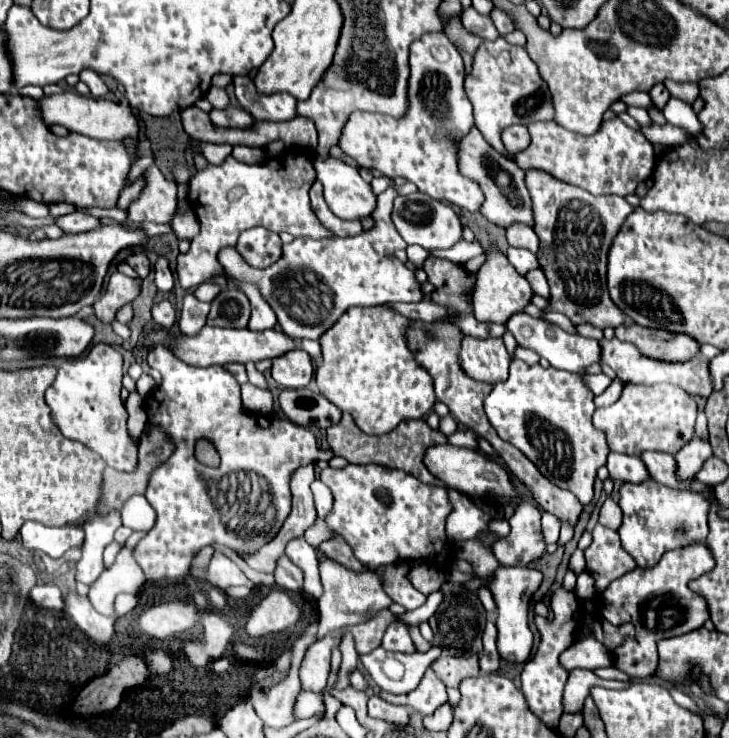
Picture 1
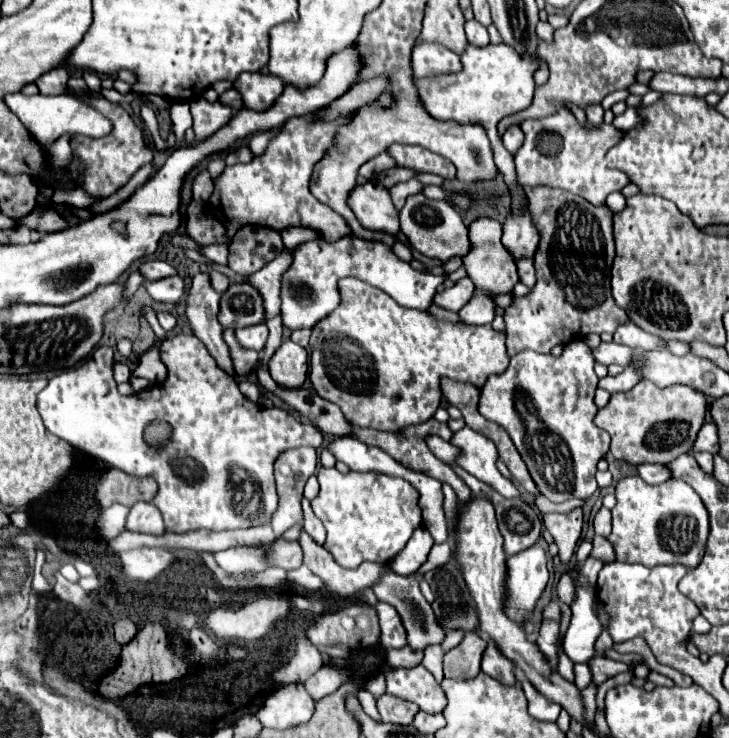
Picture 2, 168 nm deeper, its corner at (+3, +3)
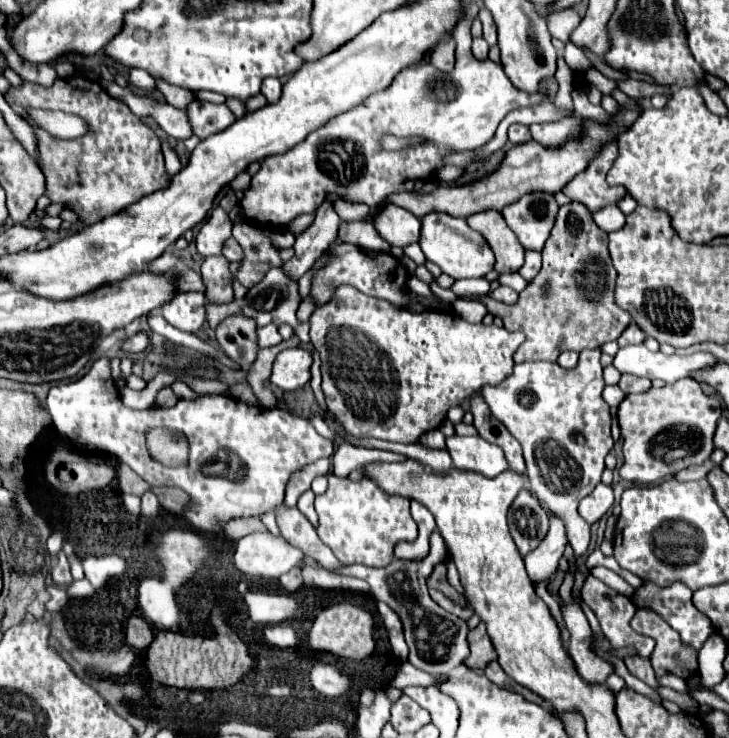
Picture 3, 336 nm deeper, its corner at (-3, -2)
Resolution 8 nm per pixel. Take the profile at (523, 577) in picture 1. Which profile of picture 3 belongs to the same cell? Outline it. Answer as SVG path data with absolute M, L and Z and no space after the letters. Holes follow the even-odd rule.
M554 515L550 519L550 529L548 529L546 539L524 557L530 579L546 581L558 569L558 563L560 563L560 557L564 555L566 545L568 545L568 537L566 537L564 521L562 517Z

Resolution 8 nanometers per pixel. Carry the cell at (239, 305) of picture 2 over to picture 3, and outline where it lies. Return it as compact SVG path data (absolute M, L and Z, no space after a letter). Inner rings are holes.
M276 267L276 269L270 269L270 273L266 273L266 277L248 291L248 295L244 299L244 315L256 319L258 327L264 327L268 323L274 323L274 325L288 323L294 329L294 333L302 339L302 345L306 345L306 343L310 343L310 337L308 337L310 325L300 323L296 317L296 309L298 309L300 301L302 301L302 297L298 291L298 281L294 281L290 275L286 275L286 271L282 267Z

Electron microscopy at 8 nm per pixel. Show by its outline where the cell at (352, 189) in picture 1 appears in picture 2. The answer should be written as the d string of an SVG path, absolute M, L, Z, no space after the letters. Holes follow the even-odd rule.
M366 182L364 186L354 186L348 194L348 206L356 214L358 222L370 230L382 230L388 234L398 234L398 212L392 206L388 188L380 182Z

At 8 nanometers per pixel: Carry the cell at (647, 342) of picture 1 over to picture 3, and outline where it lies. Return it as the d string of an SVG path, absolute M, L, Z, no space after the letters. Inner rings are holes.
M630 323L626 327L626 331L618 337L618 345L620 347L626 347L626 345L636 345L636 343L642 343L646 339L646 335L642 333L642 329L638 329L638 325Z

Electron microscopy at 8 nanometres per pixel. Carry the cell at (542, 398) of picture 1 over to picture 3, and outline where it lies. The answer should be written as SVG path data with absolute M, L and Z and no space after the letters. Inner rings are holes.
M586 349L580 353L580 361L574 369L564 369L558 363L550 361L526 361L514 365L512 375L500 385L482 387L482 397L488 403L492 415L506 425L506 429L520 441L524 449L526 473L530 477L530 491L548 505L550 511L558 513L570 537L570 545L574 555L580 557L586 553L590 543L590 525L580 517L578 503L592 493L592 489L600 483L604 471L604 457L614 447L614 439L610 435L610 407L602 399L604 379L600 365L600 349Z

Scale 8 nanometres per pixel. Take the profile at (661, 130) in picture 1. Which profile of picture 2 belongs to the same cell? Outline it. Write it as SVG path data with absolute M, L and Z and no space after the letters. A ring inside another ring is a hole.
M628 108L624 114L616 116L612 124L614 124L616 128L622 128L622 130L632 130L632 128L636 128L636 126L642 124L642 122L644 122L644 118L642 118L640 110L638 110L638 108Z

